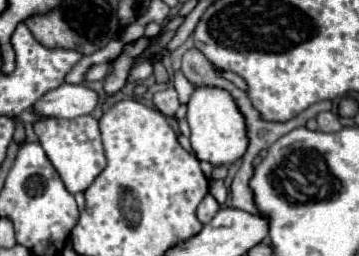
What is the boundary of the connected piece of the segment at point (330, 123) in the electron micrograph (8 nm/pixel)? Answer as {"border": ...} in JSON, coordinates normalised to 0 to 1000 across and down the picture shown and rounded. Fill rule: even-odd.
{"border":[[[886,441],[880,473],[886,473],[886,504],[891,512],[908,512],[908,520],[925,520],[925,512],[947,512],[953,504],[953,488],[942,473],[942,449],[930,449],[930,441]]]}

